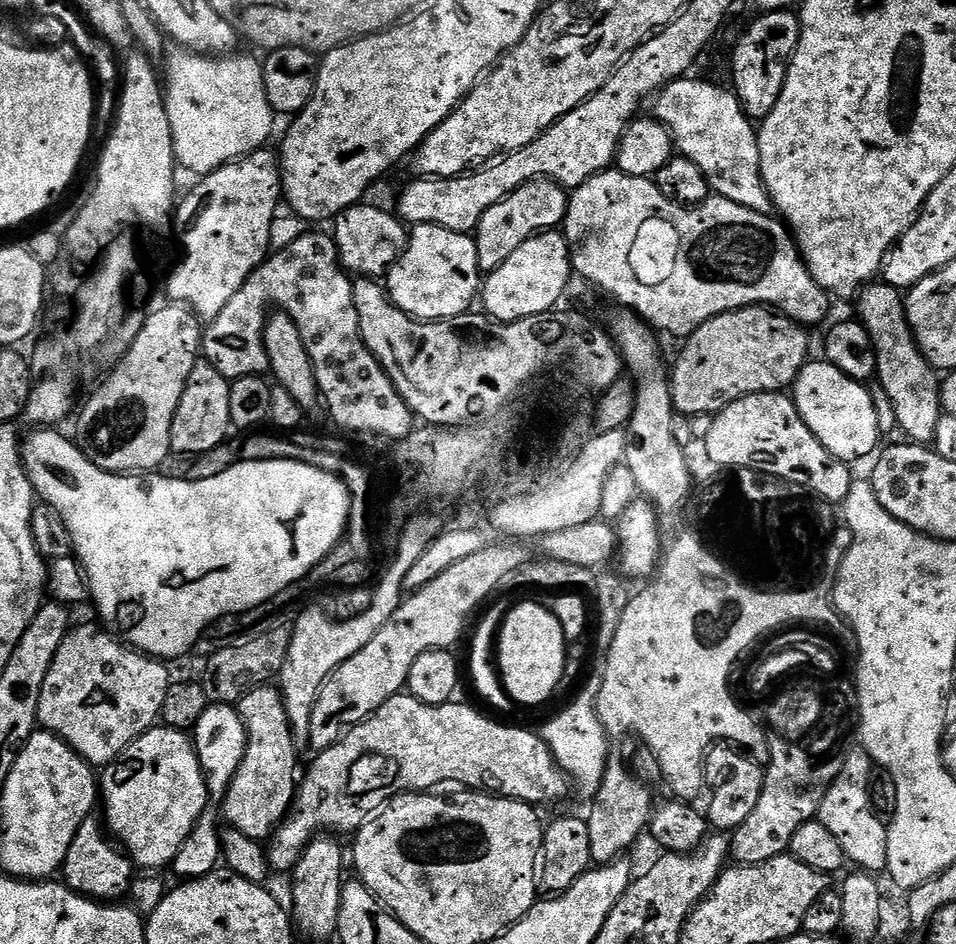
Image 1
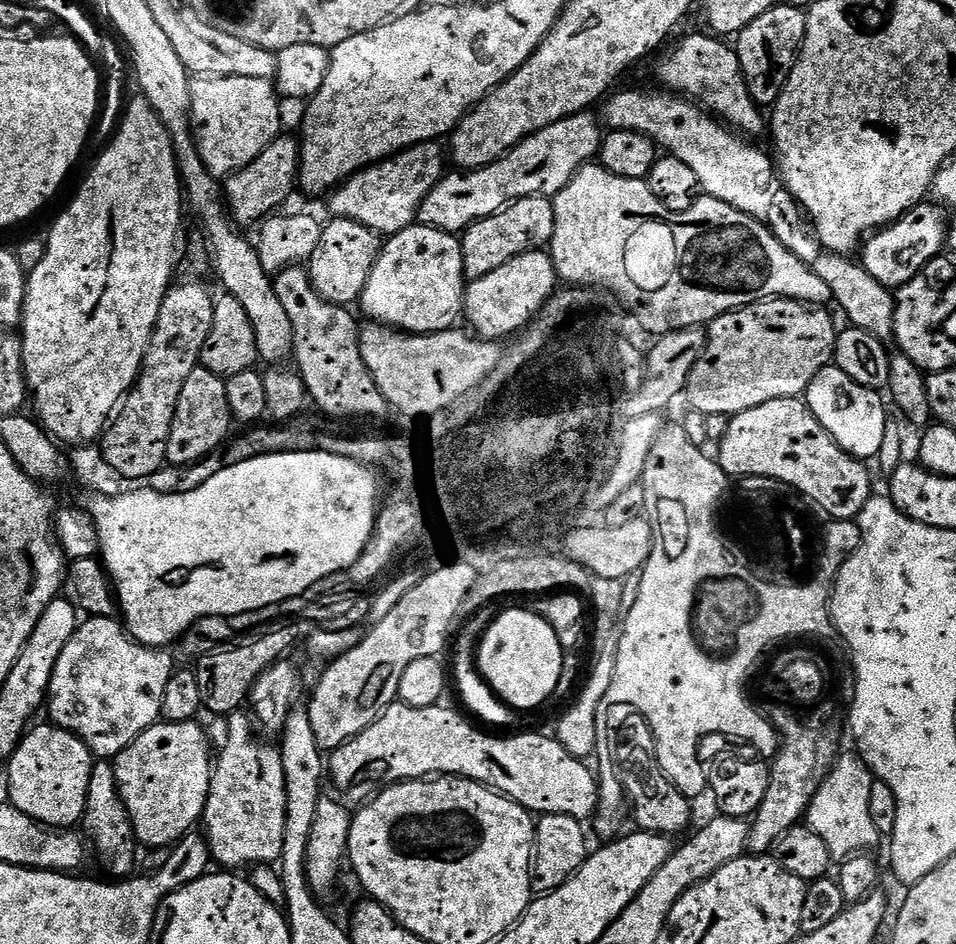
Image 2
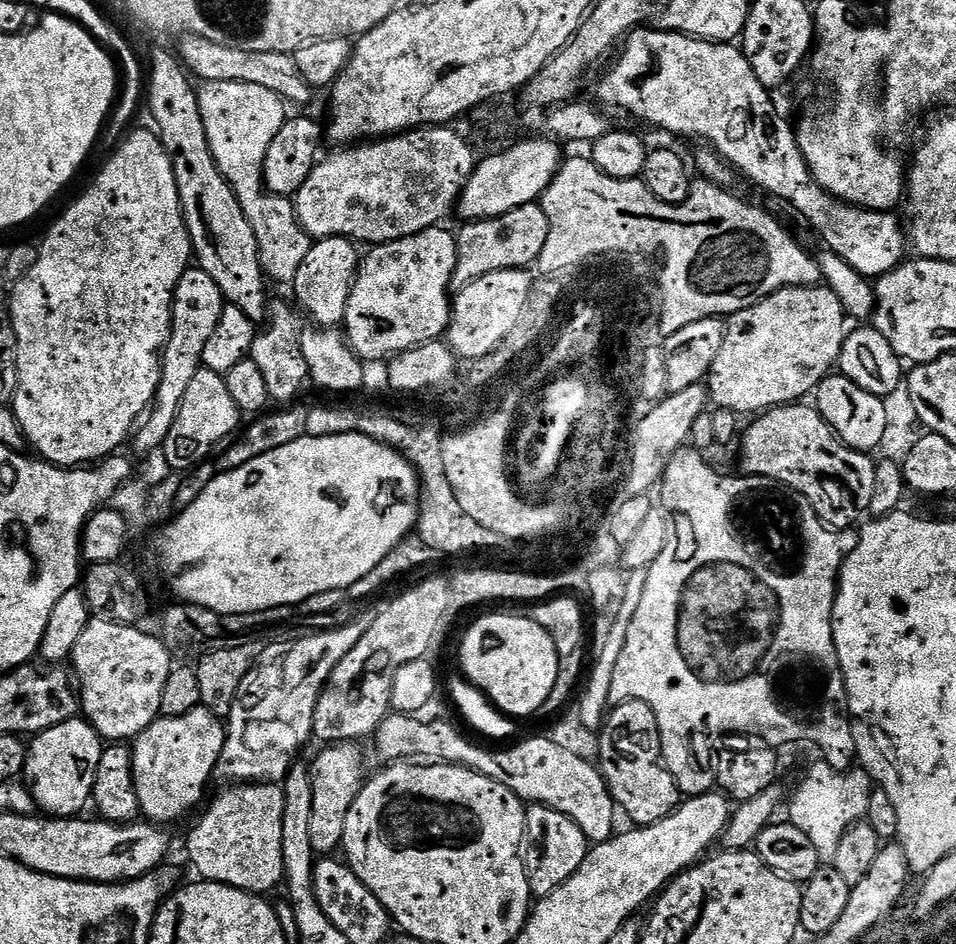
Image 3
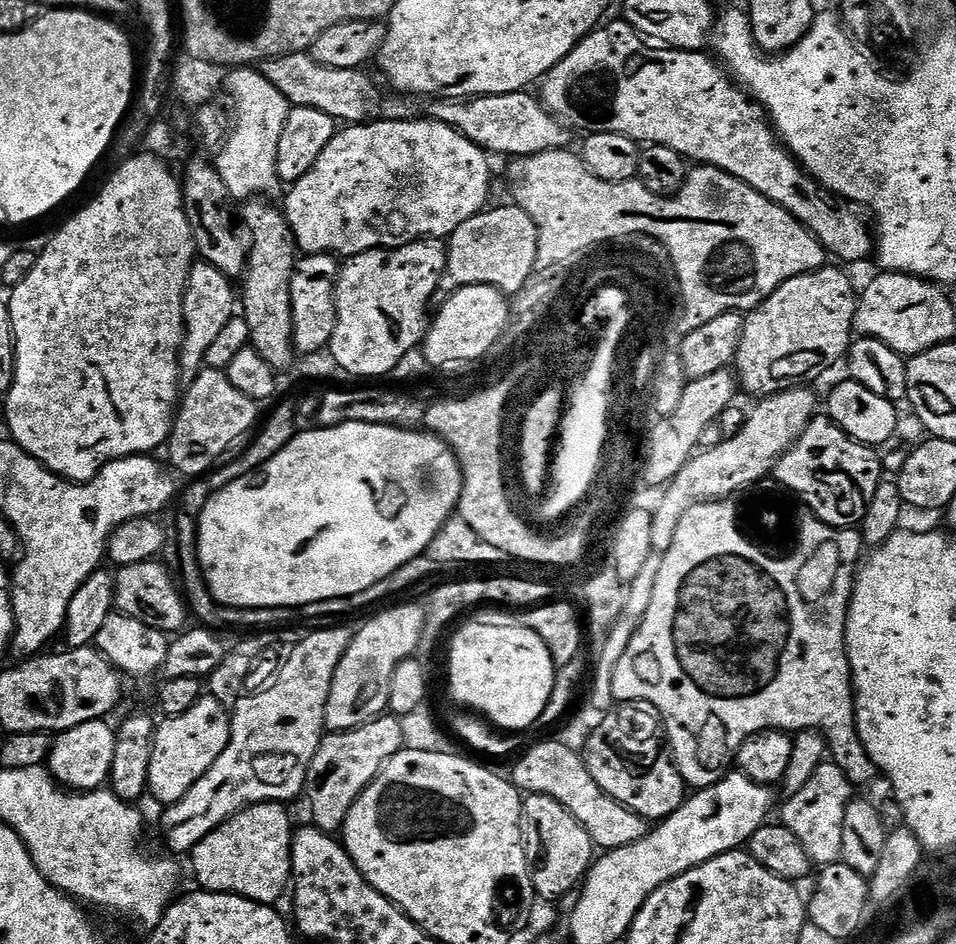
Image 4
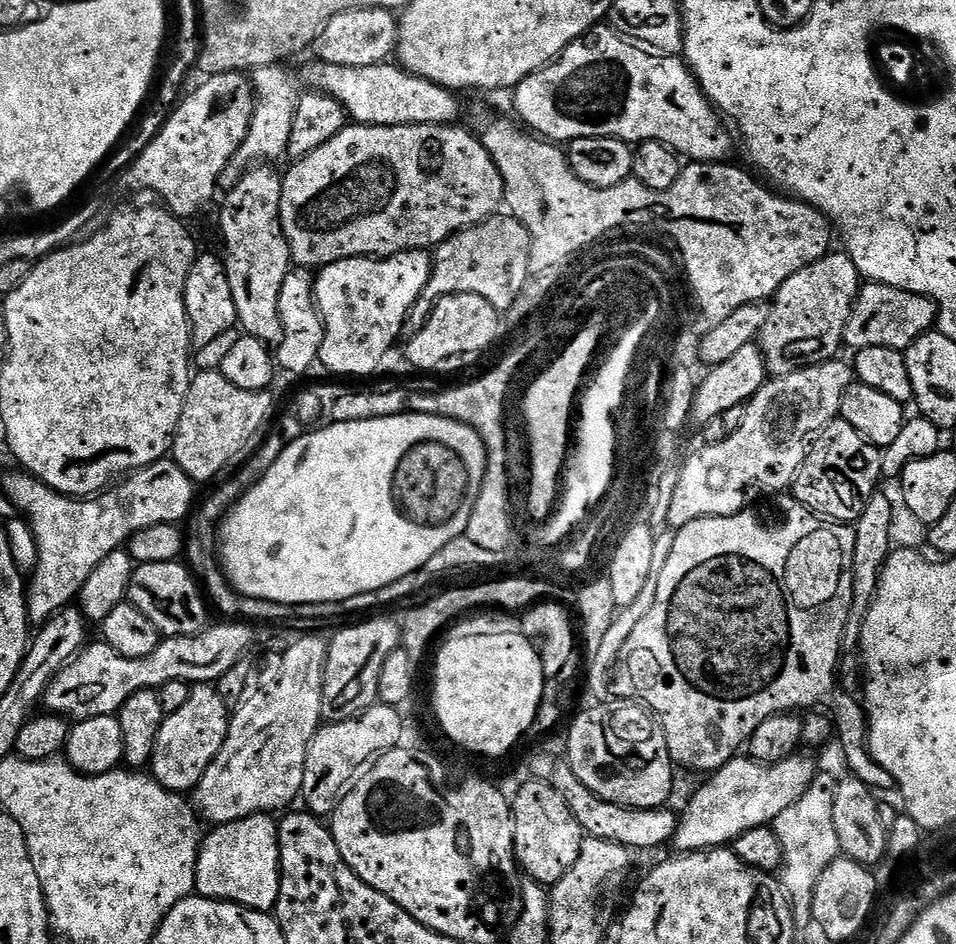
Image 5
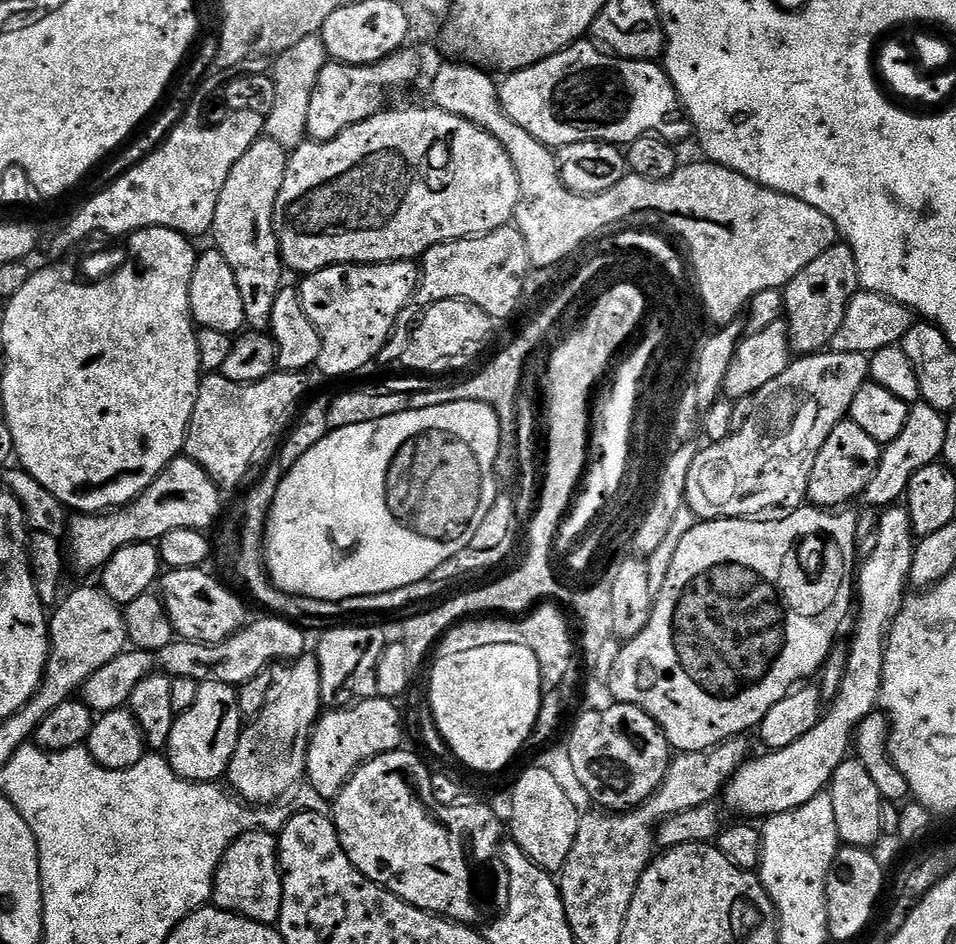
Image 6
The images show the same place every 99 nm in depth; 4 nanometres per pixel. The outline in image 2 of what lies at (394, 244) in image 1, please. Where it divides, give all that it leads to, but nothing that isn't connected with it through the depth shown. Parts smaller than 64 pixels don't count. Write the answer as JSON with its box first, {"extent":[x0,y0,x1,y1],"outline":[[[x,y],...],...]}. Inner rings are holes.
{"extent":[307,218,382,306],"outline":[[[332,218],[329,221],[322,227],[322,238],[307,265],[307,275],[320,296],[332,304],[352,306],[359,301],[370,278],[370,270],[374,270],[374,262],[380,257],[382,240],[377,233],[353,220]]]}

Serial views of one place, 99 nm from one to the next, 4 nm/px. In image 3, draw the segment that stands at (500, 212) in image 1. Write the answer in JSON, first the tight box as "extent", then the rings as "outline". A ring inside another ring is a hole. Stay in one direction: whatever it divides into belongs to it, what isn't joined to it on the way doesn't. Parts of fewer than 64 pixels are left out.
{"extent":[452,203,550,289],"outline":[[[539,203],[518,206],[518,210],[494,218],[473,220],[463,227],[461,232],[455,233],[456,265],[452,282],[457,289],[498,270],[531,269],[531,264],[533,267],[539,261],[542,246],[546,246],[546,234],[550,234],[550,224]]]}

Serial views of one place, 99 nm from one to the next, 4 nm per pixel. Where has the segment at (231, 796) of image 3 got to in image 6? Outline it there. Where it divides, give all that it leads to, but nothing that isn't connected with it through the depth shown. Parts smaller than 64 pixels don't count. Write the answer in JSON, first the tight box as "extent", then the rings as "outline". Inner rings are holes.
{"extent":[211,830,282,925],"outline":[[[259,830],[245,832],[225,850],[212,886],[211,903],[259,924],[275,925],[279,921],[282,910],[282,878],[278,840],[273,833]]]}

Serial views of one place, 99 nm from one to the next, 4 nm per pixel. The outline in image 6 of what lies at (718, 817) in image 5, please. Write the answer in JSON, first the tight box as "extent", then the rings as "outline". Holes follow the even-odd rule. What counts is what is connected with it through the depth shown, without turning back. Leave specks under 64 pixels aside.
{"extent":[722,507,914,818],"outline":[[[889,507],[878,517],[876,533],[870,544],[872,549],[865,560],[863,557],[854,581],[854,592],[858,597],[858,607],[854,612],[856,629],[852,632],[852,641],[848,640],[846,644],[849,660],[838,696],[806,738],[798,738],[794,746],[786,746],[777,752],[769,751],[764,754],[768,756],[760,756],[757,760],[752,758],[741,764],[722,793],[723,803],[741,812],[744,815],[741,817],[767,818],[806,806],[810,798],[825,791],[832,783],[834,770],[838,770],[843,760],[849,759],[856,729],[867,716],[877,711],[884,673],[884,645],[888,643],[892,620],[906,599],[904,587],[907,589],[910,584],[908,575],[914,551],[914,533],[907,507]]]}

